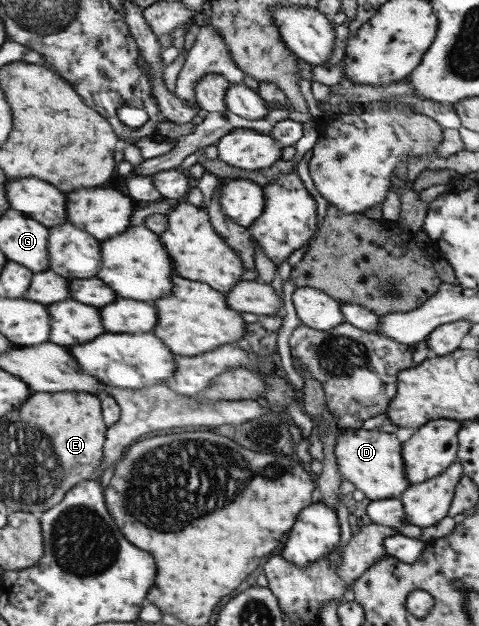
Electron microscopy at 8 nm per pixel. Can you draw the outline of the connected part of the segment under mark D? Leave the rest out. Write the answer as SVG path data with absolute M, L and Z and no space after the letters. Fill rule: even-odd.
M348 429L338 430L335 447L336 459L344 480L350 480L369 500L400 498L412 485L406 473L404 442L395 433L378 430Z

